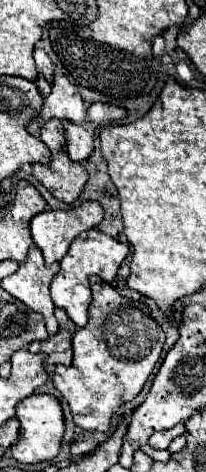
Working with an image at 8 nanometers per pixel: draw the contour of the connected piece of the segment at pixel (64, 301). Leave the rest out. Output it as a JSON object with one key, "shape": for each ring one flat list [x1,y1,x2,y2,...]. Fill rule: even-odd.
{"shape":[[89,229,85,233,81,233,79,237,75,237,75,241,71,243,67,255,61,259,61,271,57,273,57,277,51,281,51,297,53,303,61,309,67,311,69,319,77,325,77,327,85,327,87,325,87,309,91,303,91,289,89,289,89,275,97,275,103,281,113,281,117,275,119,265,123,263,123,259,127,257,129,247,117,239,113,239,111,235,105,235,97,229]]}

